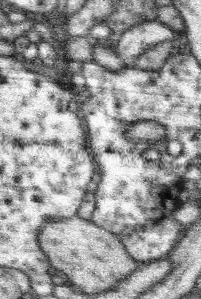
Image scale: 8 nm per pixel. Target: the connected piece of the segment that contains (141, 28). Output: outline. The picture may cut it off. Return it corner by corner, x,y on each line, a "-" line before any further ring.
156,19
143,21
123,32
122,38
115,46
115,53
125,66
133,67
135,60
149,47
165,41
173,41
173,36
175,30

